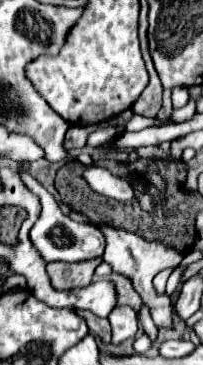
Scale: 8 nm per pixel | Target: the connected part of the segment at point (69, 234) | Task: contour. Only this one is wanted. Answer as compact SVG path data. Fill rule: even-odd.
M27 172L20 173L23 183L39 197L43 211L41 217L37 219L37 223L31 229L31 241L35 243L37 251L41 253L41 257L45 261L85 261L85 259L93 259L103 255L105 249L105 237L103 233L95 227L95 225L87 225L87 223L77 223L73 219L69 219L61 209L59 203L55 201L55 197L37 183L37 179L33 179Z

